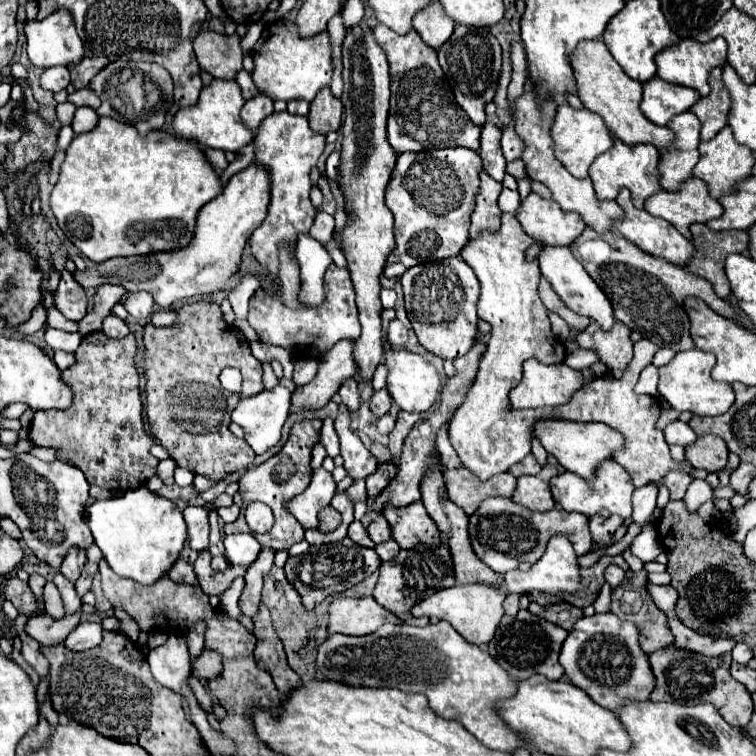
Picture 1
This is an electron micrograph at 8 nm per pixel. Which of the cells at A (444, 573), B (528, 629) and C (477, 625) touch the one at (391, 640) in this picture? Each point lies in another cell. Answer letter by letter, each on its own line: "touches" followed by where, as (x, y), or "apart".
A: touches (415, 625)
B: touches (498, 664)
C: touches (460, 634)

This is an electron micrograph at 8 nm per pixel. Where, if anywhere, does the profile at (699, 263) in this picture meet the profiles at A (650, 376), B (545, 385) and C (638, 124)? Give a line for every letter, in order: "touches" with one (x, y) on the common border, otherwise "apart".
A: apart
B: apart
C: apart

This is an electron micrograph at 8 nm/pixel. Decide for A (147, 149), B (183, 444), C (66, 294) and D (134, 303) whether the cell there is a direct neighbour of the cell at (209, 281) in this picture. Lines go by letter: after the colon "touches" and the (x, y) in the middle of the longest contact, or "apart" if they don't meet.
A: touches (169, 249)
B: touches (187, 300)
C: touches (77, 281)
D: touches (148, 293)

